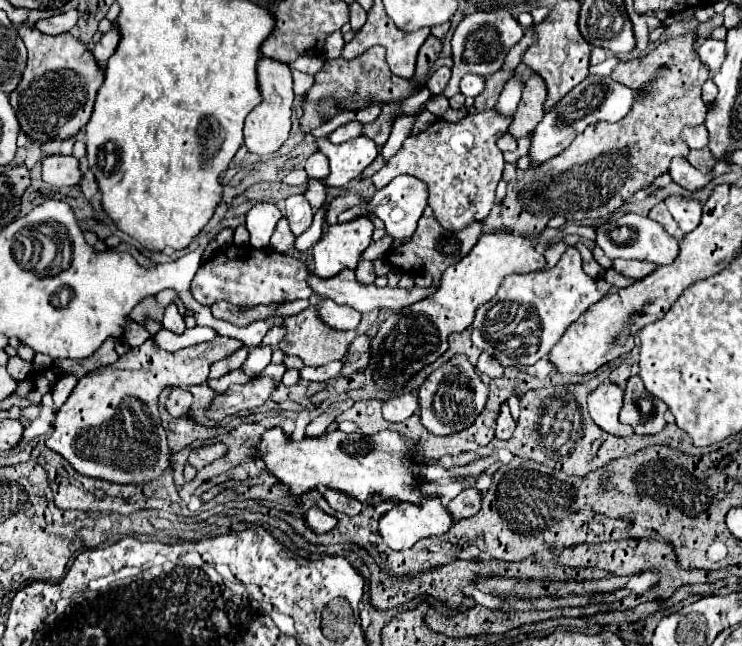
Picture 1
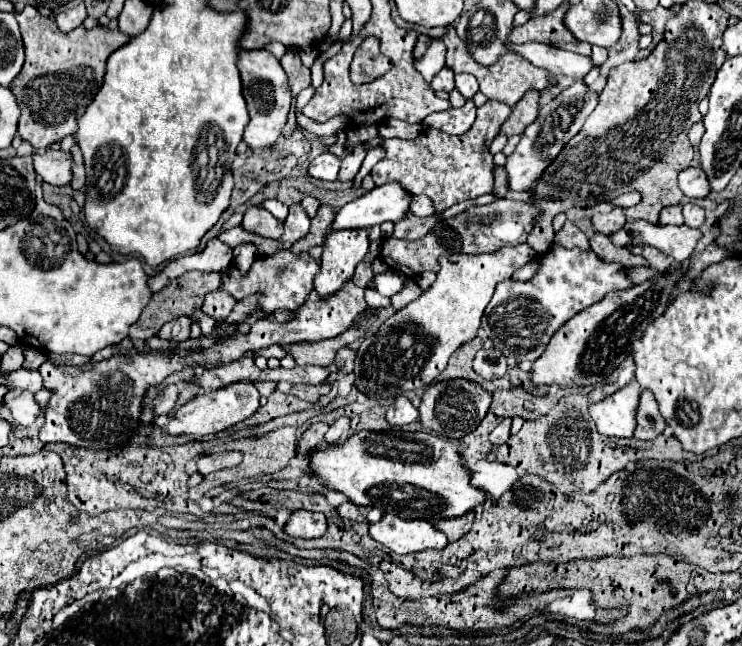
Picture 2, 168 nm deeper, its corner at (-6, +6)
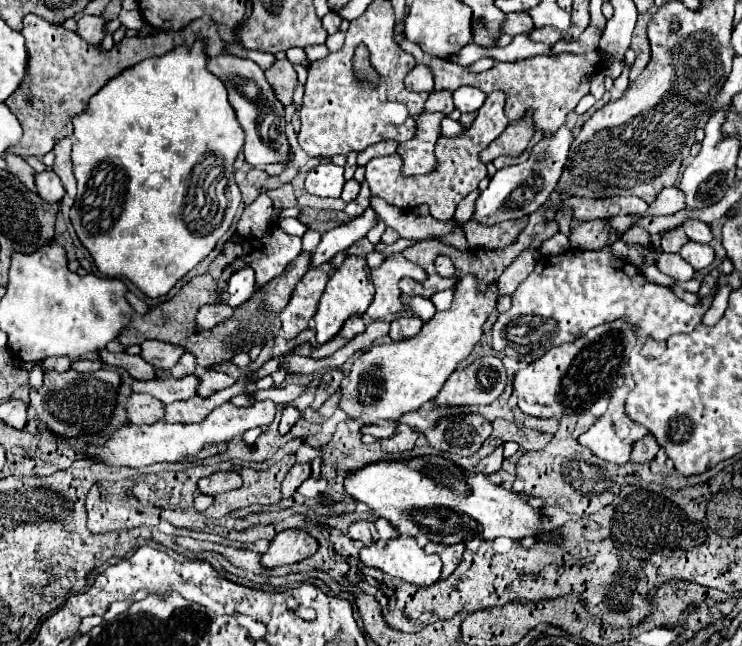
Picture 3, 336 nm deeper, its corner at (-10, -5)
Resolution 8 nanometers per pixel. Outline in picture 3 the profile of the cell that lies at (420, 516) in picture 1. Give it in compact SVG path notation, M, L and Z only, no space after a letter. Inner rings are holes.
M394 537L388 541L376 541L370 547L360 549L360 561L370 567L378 567L384 573L416 583L432 585L440 577L440 557L428 555L412 537Z

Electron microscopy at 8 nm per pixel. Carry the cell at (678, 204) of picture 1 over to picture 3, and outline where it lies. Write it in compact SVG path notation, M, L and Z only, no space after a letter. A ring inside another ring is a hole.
M688 219L682 223L686 235L692 239L692 241L700 241L700 243L710 243L712 241L712 233L710 233L710 227L702 221L696 221L696 219Z

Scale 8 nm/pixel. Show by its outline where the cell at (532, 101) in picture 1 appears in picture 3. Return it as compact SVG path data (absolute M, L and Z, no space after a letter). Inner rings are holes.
M524 115L524 119L520 119L520 123L510 123L504 129L504 135L494 139L480 153L480 159L484 163L490 163L490 161L494 161L500 155L520 155L522 151L526 151L526 147L528 147L532 137L534 137L532 115Z

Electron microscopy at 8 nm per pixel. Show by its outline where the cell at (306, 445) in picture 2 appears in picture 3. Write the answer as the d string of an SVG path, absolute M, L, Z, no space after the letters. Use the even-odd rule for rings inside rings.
M310 463L294 465L294 467L288 471L288 475L286 475L284 483L282 483L284 497L290 497L290 495L300 487L300 483L302 483L304 479L308 479L308 477L310 477Z

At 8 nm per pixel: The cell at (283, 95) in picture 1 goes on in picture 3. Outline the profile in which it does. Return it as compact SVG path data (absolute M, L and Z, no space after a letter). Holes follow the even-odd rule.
M220 55L208 61L208 69L218 75L228 87L230 103L238 115L240 125L246 131L244 155L250 165L268 165L276 161L284 161L288 155L288 141L284 135L284 105L272 91L272 85L266 81L264 71L250 59L240 59L234 55Z

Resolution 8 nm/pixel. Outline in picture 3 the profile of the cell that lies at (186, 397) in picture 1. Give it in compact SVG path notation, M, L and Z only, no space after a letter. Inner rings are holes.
M132 393L128 401L129 424L152 425L160 419L164 419L164 403L152 395L142 395L142 393Z

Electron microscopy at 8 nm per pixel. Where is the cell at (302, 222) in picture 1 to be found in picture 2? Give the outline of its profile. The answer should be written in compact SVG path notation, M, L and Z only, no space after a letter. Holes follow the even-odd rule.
M292 204L290 206L290 214L284 222L284 234L276 240L280 242L278 250L288 250L292 248L292 244L300 238L304 238L308 234L308 228L310 228L310 218L306 216L306 212L302 212L300 204Z

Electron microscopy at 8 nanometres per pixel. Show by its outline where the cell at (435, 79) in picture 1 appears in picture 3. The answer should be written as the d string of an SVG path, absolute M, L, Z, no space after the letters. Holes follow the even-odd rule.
M432 91L426 105L426 111L442 111L442 113L452 113L454 111L454 103L452 103L452 93L450 91Z

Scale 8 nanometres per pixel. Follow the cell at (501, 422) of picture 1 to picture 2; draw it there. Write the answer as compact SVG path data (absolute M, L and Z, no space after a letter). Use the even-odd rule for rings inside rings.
M502 420L502 424L490 434L490 442L492 446L500 446L508 440L508 436L510 436L510 420Z

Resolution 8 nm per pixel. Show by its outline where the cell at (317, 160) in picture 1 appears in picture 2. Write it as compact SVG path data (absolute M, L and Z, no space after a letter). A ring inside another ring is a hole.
M330 152L318 154L314 160L310 160L308 166L308 174L316 180L336 180L338 170L340 170L340 158Z

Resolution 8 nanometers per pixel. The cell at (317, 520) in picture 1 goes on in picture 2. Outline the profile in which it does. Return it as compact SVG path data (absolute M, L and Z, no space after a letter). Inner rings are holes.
M296 510L284 524L284 532L292 538L320 538L326 532L326 526L324 514Z

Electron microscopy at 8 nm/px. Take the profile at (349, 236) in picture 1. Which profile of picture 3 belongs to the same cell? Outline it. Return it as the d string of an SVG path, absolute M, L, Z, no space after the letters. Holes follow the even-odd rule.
M348 255L340 267L336 267L332 273L330 273L330 279L328 279L328 287L318 303L318 311L314 315L314 331L316 331L316 343L322 345L326 343L328 339L332 339L340 327L344 325L344 321L354 315L354 313L364 313L372 301L372 295L374 295L374 287L372 287L372 281L368 279L368 265L366 265L366 259L364 257L358 257L358 255Z

